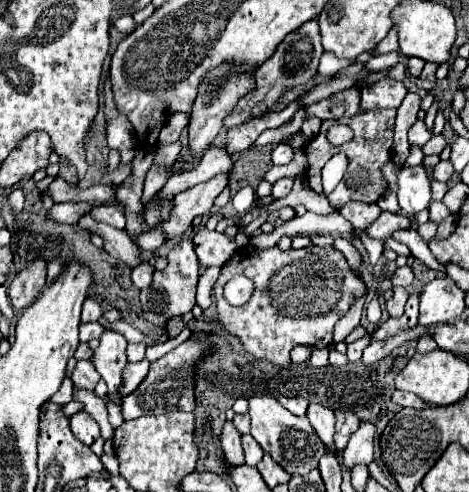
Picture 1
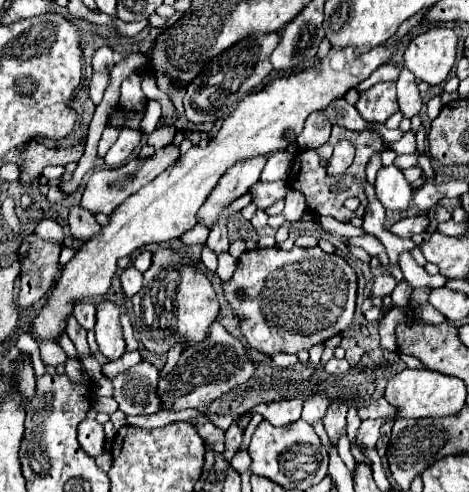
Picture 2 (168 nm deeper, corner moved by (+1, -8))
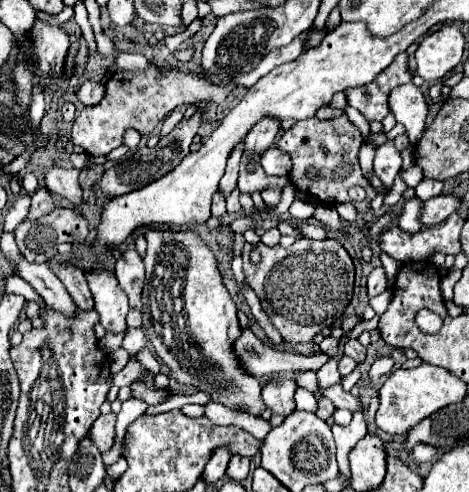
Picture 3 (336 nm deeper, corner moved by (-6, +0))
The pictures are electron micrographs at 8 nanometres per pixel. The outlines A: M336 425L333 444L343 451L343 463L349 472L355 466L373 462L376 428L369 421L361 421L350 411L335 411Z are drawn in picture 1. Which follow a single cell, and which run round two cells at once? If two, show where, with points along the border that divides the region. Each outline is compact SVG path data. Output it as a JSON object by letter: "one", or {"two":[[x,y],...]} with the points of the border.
{"A":{"two":[[361,421],[349,436],[345,448],[342,450]]}}

